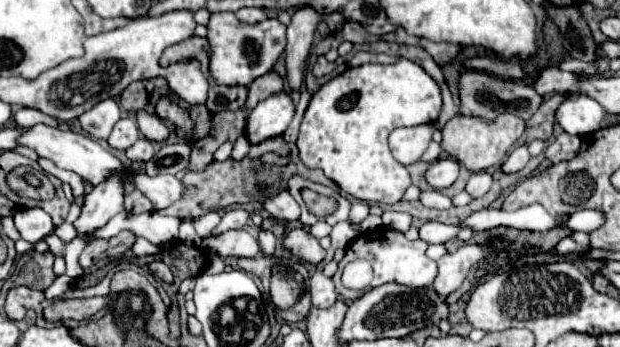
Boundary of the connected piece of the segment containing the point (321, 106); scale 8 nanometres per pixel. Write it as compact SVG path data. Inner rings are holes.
M399 59L393 65L367 63L351 67L311 97L301 121L297 149L309 169L323 169L329 179L355 199L397 203L411 179L407 169L393 159L387 137L397 127L435 123L439 111L439 85L417 63Z

